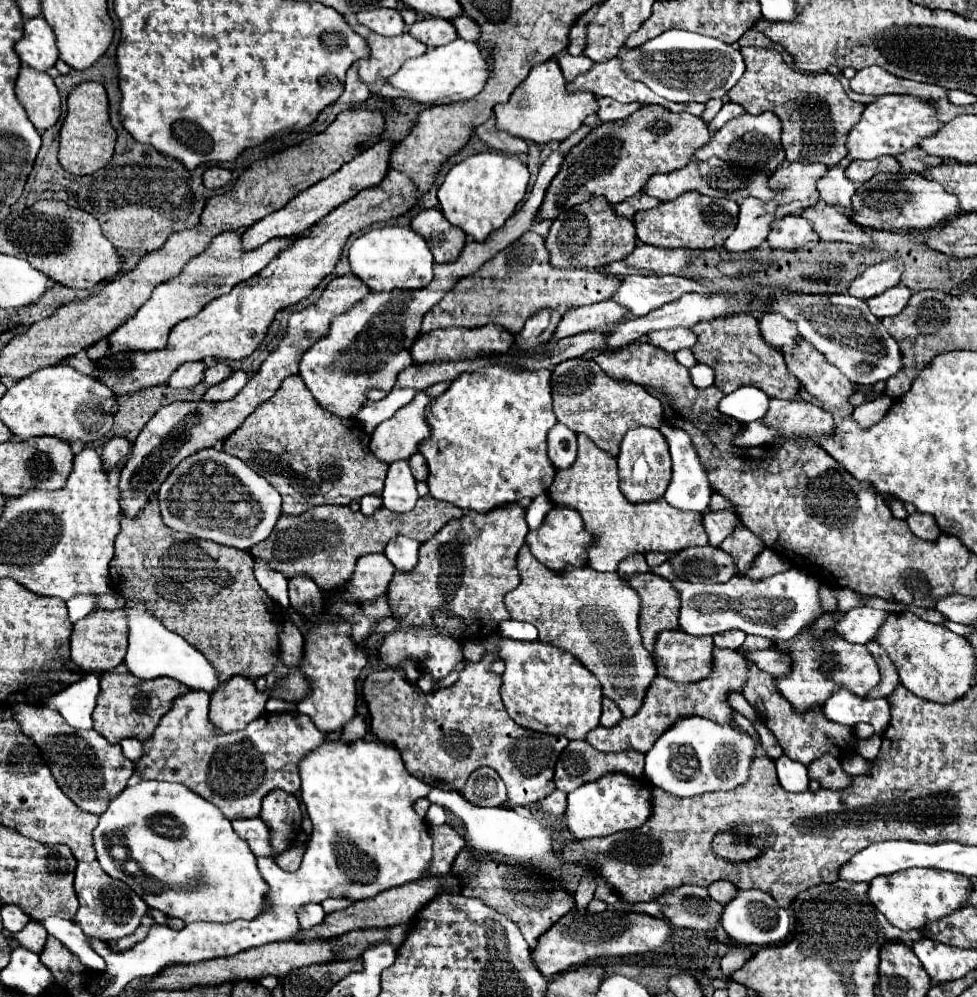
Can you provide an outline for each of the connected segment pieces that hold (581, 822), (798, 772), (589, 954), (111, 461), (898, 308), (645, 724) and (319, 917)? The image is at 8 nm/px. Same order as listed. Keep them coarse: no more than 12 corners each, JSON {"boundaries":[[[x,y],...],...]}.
{"boundaries":[[[610,772],[568,794],[568,830],[600,838],[652,814],[652,784]],[[776,760],[778,780],[788,792],[808,790],[804,764]],[[574,910],[532,950],[546,978],[592,958],[642,954],[670,926],[646,914]],[[114,436],[102,450],[104,468],[120,466],[130,442]],[[896,286],[868,298],[874,316],[900,314],[912,296],[906,286]],[[714,648],[710,678],[676,684],[658,674],[636,716],[596,726],[600,752],[648,752],[678,718],[736,726],[726,702],[748,668]],[[320,904],[300,908],[298,922],[302,928],[312,928],[324,920]]]}

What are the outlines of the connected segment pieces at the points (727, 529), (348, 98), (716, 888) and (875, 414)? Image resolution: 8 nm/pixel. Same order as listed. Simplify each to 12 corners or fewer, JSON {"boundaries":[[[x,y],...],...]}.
{"boundaries":[[[730,510],[704,514],[710,544],[720,546],[734,532],[738,516]],[[356,64],[346,74],[346,88],[338,102],[358,106],[370,96]],[[728,880],[712,882],[708,894],[720,904],[728,904],[736,886]],[[880,396],[854,408],[860,426],[872,426],[884,418],[892,398]]]}

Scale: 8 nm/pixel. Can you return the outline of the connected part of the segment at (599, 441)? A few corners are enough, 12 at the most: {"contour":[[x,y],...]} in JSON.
{"contour":[[594,360],[560,362],[554,414],[616,458],[632,426],[658,428],[662,404]]}

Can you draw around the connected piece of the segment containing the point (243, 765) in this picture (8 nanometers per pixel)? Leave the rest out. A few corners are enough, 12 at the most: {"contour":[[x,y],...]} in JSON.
{"contour":[[188,690],[144,740],[142,780],[258,816],[324,740],[300,712],[220,734]]}

